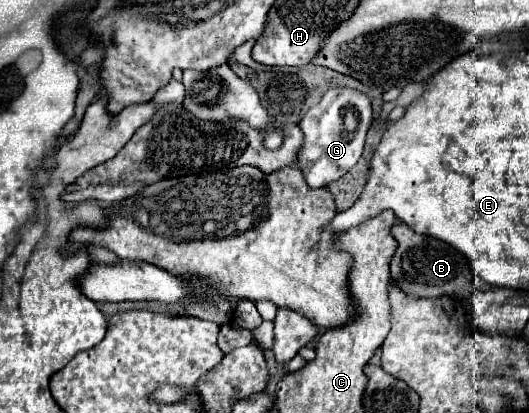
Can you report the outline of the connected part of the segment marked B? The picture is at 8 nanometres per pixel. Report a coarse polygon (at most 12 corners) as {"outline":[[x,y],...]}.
{"outline":[[396,223],[392,281],[416,297],[468,297],[474,271],[448,243]]}

